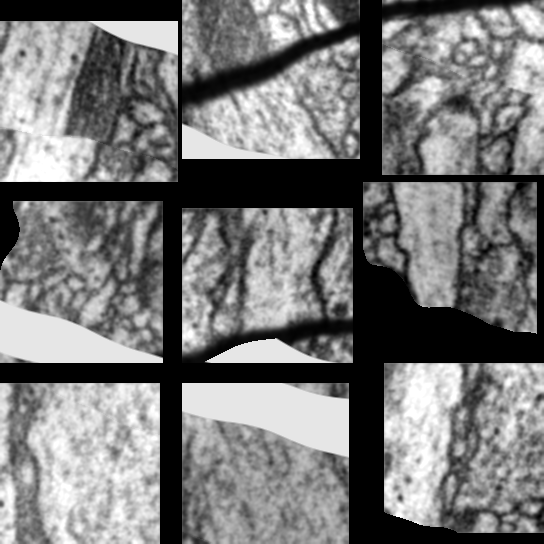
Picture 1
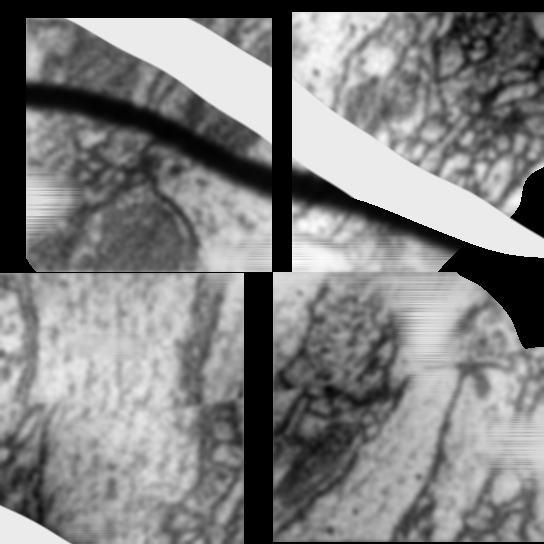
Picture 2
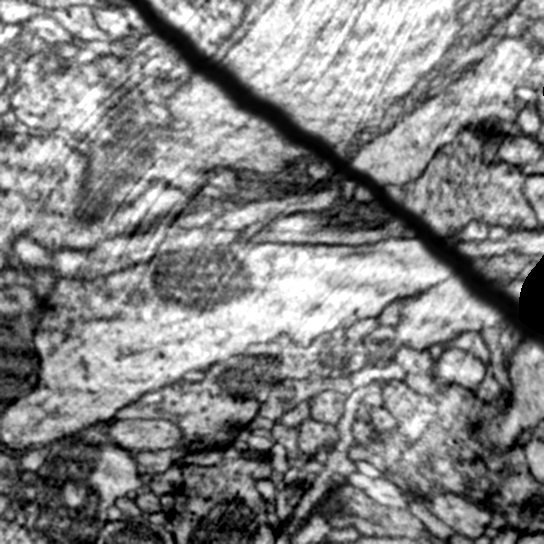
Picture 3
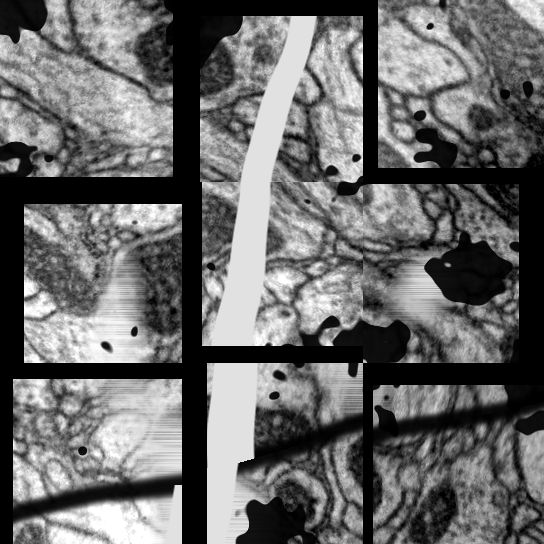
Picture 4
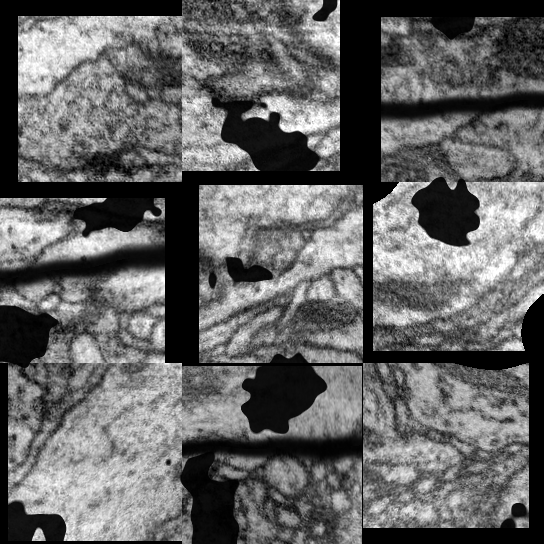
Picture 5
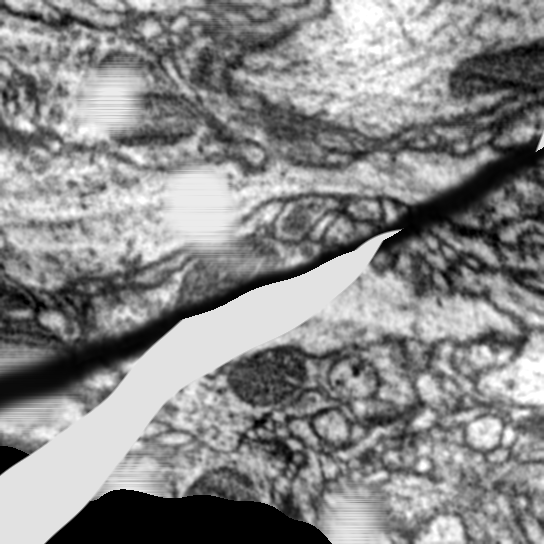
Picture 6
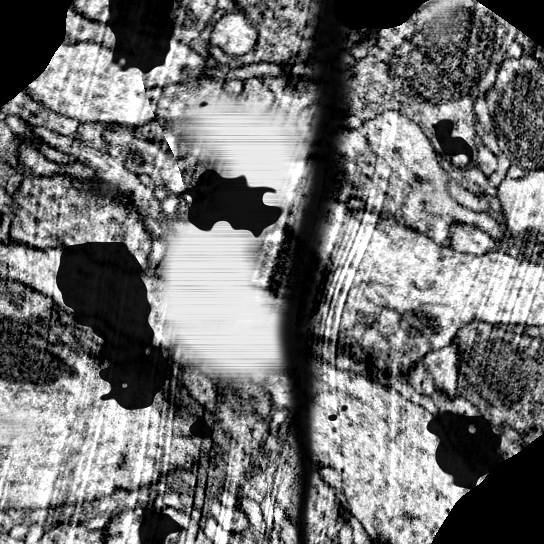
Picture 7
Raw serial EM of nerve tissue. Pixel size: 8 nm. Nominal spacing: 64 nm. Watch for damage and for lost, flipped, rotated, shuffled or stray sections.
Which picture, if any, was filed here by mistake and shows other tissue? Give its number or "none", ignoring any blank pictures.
4

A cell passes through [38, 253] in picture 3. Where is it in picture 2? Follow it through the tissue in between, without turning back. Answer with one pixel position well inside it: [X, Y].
[87, 139]

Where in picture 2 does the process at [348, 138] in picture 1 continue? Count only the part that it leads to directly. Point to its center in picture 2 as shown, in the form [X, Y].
[28, 427]

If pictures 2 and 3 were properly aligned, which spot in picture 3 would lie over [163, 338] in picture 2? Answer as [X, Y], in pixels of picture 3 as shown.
[344, 118]

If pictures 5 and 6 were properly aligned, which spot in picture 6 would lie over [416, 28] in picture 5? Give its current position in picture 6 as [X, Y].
[107, 284]

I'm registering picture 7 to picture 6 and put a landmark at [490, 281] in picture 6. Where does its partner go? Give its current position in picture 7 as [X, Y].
[141, 161]

